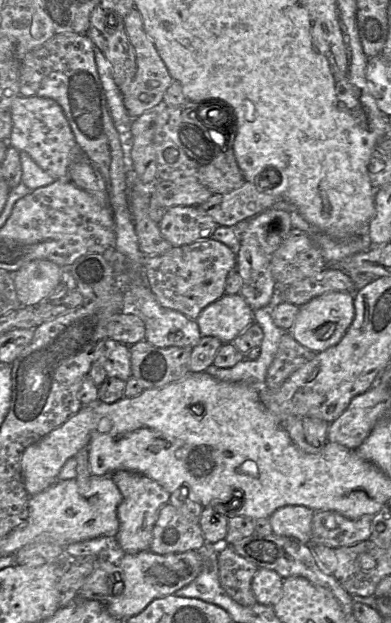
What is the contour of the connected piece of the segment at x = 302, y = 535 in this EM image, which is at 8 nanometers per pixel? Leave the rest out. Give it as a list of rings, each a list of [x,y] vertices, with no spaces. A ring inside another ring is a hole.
[[[299,505],[277,509],[269,522],[275,535],[294,538],[303,544],[311,544],[312,520],[315,511]]]

